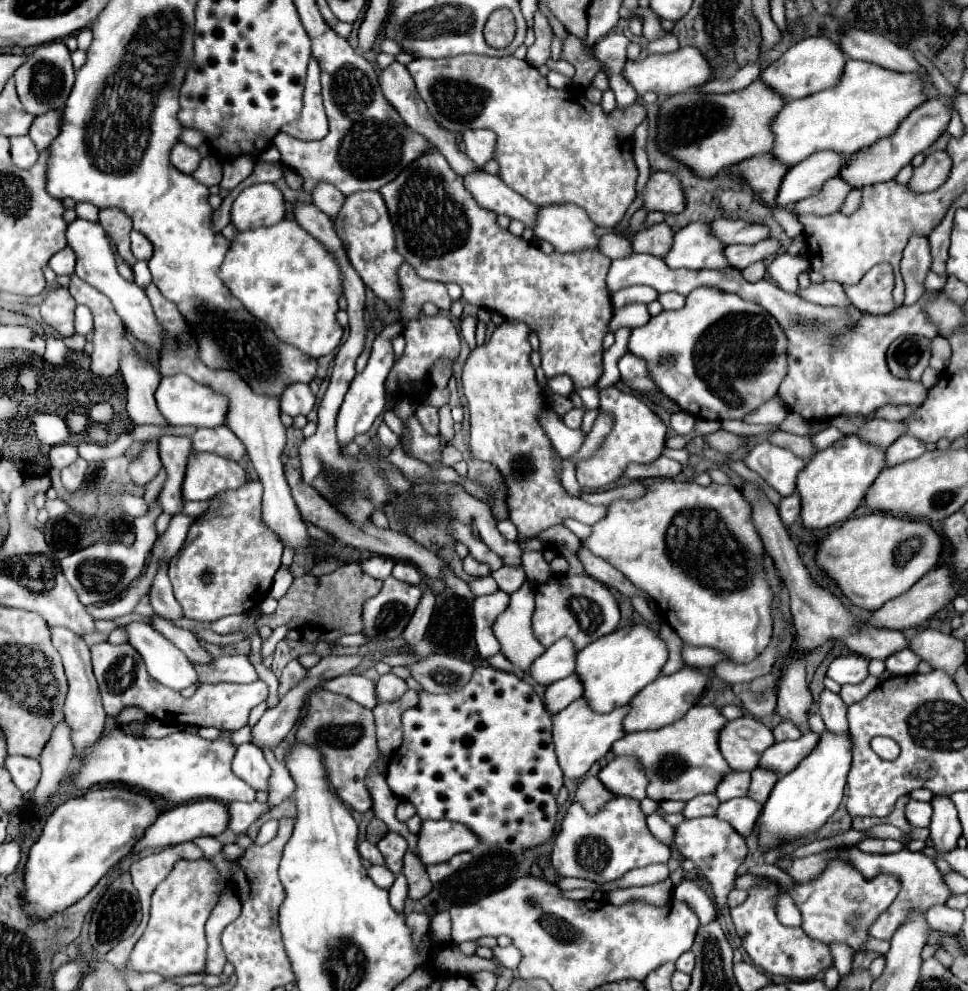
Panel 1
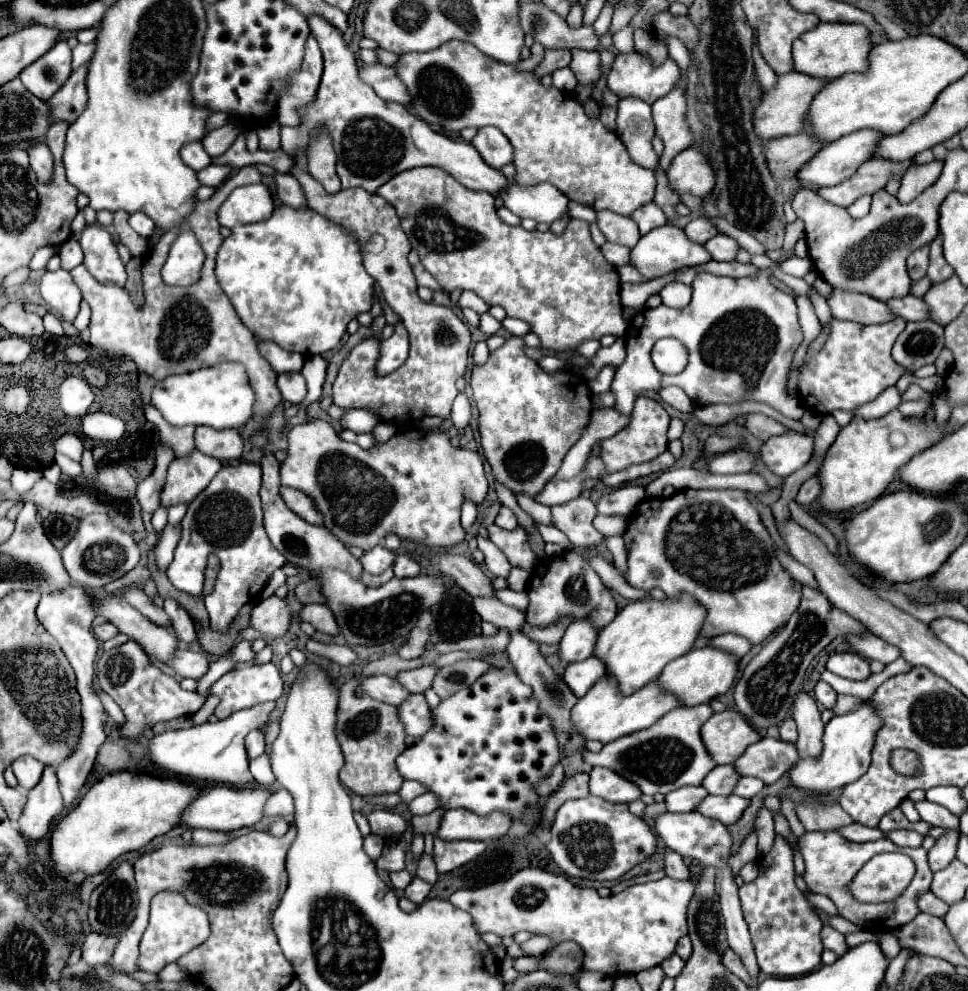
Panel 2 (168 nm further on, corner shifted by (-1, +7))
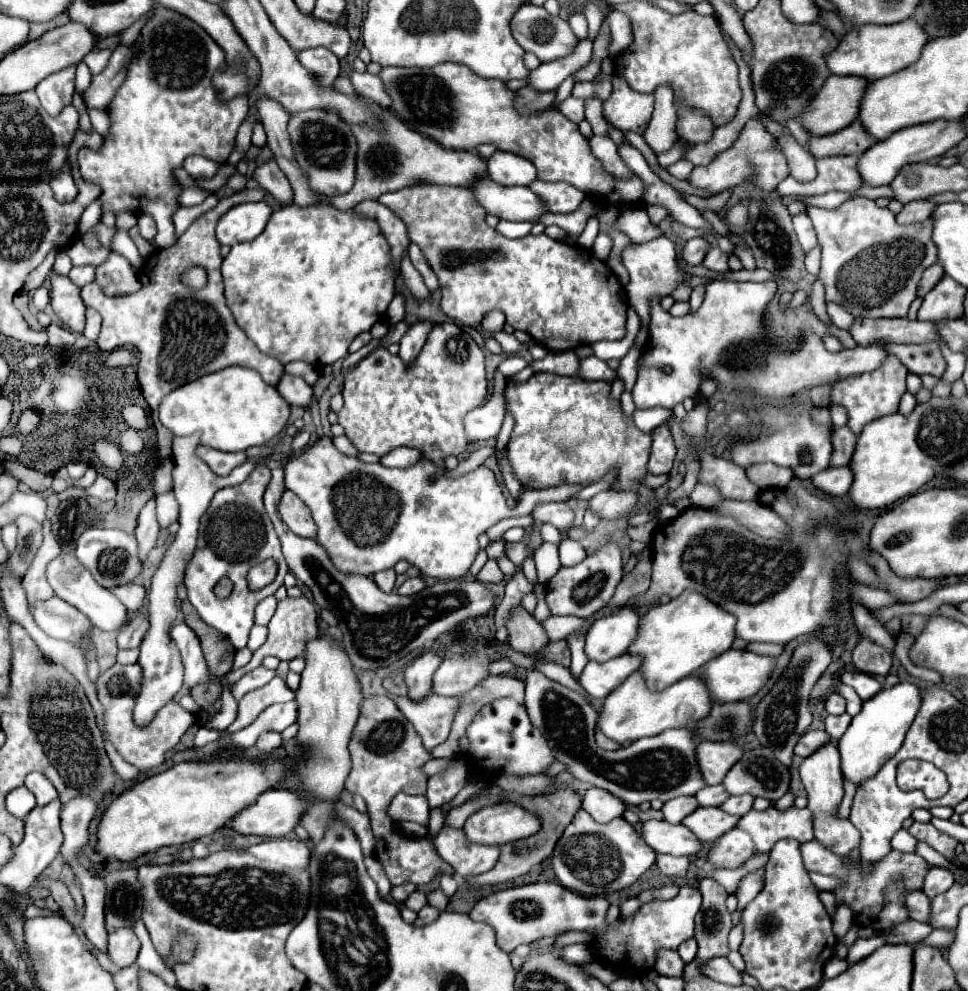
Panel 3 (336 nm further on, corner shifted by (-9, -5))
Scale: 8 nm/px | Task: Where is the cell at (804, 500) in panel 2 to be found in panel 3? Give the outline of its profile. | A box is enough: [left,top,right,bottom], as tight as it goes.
[812,464,854,496]

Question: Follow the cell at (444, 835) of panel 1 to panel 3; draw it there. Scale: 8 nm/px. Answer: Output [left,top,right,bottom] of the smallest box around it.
[464,802,540,846]

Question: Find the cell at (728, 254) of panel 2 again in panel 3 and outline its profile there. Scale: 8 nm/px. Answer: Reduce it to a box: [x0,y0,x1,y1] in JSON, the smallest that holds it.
[702,246,728,272]

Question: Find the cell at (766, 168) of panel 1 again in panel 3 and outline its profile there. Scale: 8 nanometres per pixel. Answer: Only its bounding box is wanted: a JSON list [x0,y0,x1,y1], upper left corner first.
[804,120,876,158]

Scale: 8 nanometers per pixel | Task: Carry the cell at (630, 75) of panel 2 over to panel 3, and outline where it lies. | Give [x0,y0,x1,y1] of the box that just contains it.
[602,76,654,134]

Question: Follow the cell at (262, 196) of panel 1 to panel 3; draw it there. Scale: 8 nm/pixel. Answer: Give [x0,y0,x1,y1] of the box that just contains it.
[216,202,272,246]

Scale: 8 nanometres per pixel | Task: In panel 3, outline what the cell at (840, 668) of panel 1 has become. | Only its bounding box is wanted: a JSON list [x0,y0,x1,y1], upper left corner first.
[840,670,882,700]

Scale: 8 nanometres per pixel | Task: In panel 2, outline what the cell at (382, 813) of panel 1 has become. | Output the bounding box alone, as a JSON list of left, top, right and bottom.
[416,854,438,884]

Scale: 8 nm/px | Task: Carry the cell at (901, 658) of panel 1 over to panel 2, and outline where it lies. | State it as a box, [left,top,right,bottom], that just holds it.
[848,634,900,664]

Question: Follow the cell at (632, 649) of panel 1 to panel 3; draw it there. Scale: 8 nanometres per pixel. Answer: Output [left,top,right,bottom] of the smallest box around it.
[628,590,736,692]

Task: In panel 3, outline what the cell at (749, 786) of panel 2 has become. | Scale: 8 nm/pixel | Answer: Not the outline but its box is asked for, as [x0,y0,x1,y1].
[720,794,754,816]

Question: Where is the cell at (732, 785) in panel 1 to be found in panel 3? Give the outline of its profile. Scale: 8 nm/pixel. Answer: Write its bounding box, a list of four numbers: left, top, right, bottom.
[696,786,728,806]

